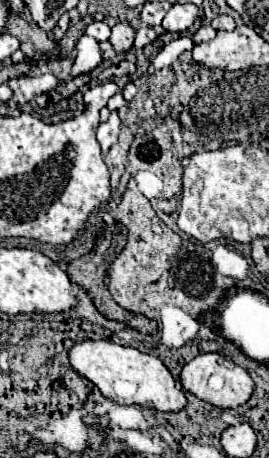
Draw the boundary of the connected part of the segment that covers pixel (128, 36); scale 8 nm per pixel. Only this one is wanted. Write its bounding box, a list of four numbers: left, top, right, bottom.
[110,23,136,53]

